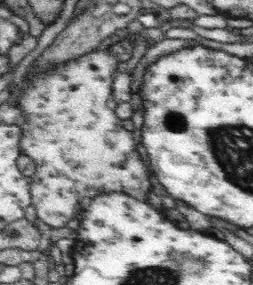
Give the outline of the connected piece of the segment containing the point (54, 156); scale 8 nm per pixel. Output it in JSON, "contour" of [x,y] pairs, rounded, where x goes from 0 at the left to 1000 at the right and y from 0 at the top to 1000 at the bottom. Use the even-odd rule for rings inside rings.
{"contour":[[[364,175],[316,207],[245,221],[213,242],[182,242],[142,277],[119,281],[83,319],[67,379],[103,404],[83,446],[83,540],[138,565],[142,600],[123,625],[123,719],[142,730],[146,761],[206,800],[289,789],[308,747],[300,712],[332,691],[466,670],[538,691],[585,698],[601,642],[585,642],[589,596],[569,558],[538,526],[522,467],[482,446],[482,421],[458,404],[462,368],[443,330],[447,267],[470,214],[423,175]]]}

